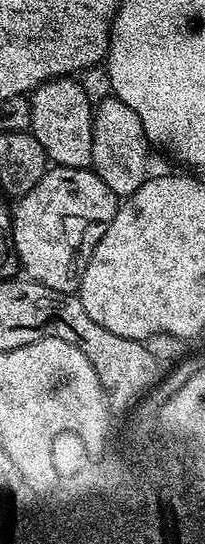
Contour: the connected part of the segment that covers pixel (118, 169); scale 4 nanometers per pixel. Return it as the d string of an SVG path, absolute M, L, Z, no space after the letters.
M109 97L95 104L92 116L94 129L94 145L92 146L91 170L96 172L102 181L117 197L127 197L134 194L149 178L148 147L150 141L142 129L142 121L126 101Z

